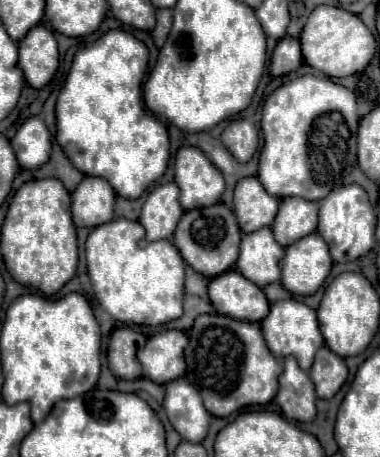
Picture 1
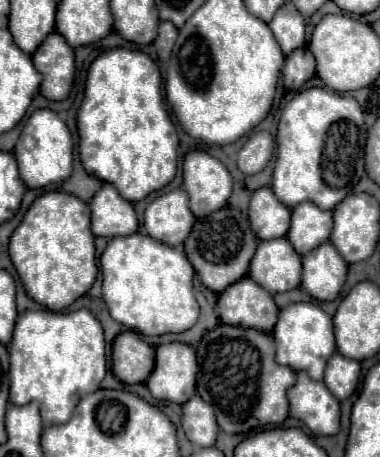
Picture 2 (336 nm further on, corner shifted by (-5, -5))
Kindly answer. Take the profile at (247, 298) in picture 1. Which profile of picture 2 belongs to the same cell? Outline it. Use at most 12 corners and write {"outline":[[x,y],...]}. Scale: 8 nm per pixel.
{"outline":[[242,277],[218,295],[222,323],[270,333],[278,307]]}

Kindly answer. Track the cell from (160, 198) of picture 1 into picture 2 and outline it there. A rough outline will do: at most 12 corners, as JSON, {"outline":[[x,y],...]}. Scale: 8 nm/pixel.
{"outline":[[186,191],[158,195],[144,211],[150,237],[178,247],[194,215]]}

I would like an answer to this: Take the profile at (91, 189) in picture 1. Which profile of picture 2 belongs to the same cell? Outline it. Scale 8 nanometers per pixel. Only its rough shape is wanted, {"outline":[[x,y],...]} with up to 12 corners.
{"outline":[[104,183],[90,201],[92,233],[132,235],[130,201]]}

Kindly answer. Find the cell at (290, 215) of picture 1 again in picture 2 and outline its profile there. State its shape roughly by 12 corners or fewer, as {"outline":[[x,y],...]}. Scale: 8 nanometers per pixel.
{"outline":[[292,209],[286,237],[300,255],[330,239],[330,211]]}

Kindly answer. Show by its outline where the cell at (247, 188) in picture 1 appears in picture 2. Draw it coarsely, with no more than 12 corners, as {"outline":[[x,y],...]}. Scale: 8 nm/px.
{"outline":[[270,187],[250,197],[248,219],[258,239],[284,237],[290,209]]}

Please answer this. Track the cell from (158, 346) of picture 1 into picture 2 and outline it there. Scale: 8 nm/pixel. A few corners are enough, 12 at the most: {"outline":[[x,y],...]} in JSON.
{"outline":[[186,343],[156,347],[148,389],[186,403],[196,393],[198,361]]}

